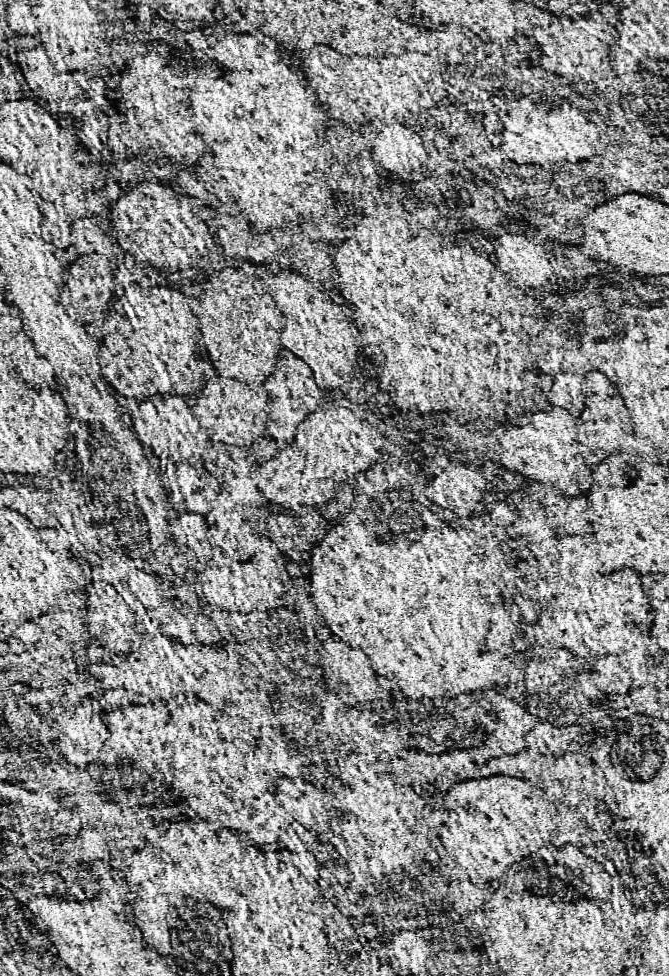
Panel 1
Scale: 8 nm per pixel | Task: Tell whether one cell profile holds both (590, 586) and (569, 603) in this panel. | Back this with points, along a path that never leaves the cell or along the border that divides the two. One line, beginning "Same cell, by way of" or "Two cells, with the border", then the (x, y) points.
Same cell, by way of (585, 587)

